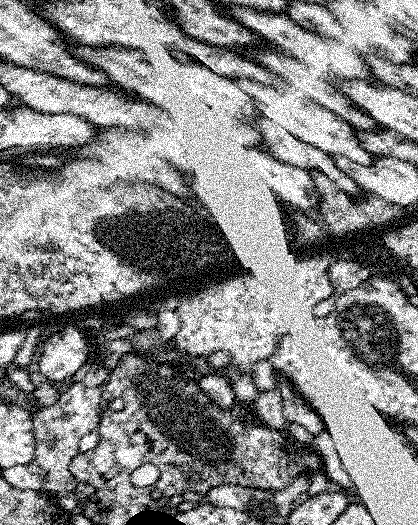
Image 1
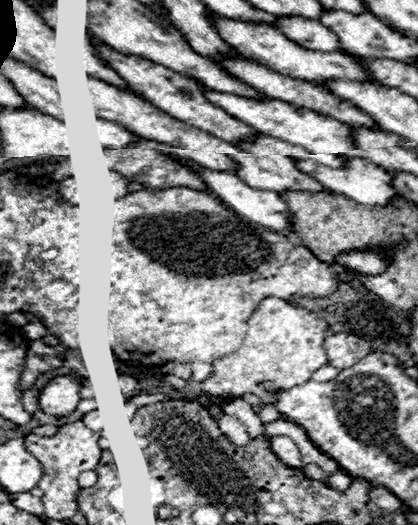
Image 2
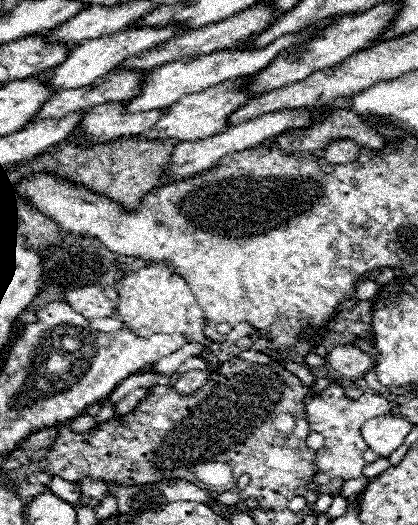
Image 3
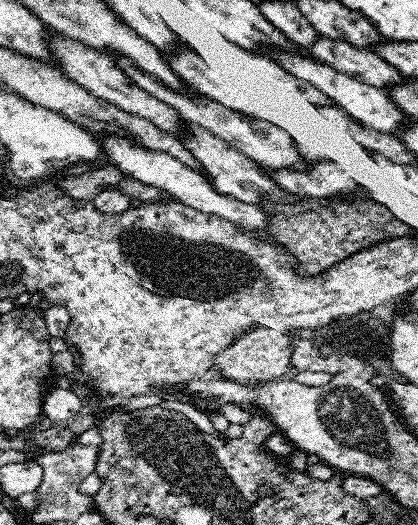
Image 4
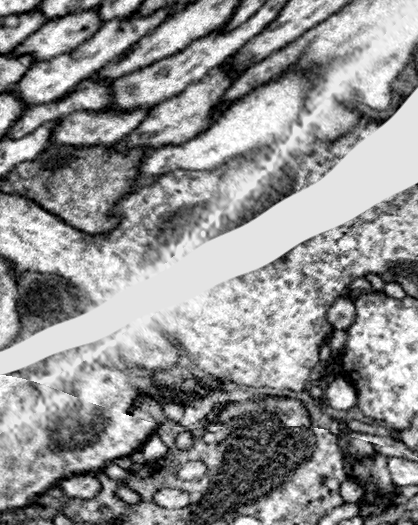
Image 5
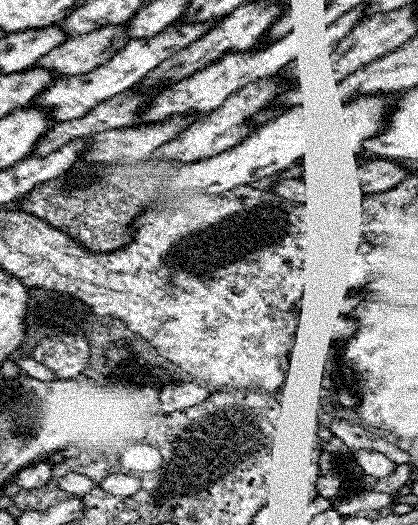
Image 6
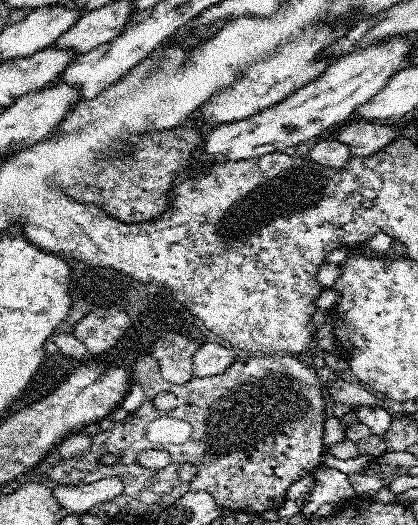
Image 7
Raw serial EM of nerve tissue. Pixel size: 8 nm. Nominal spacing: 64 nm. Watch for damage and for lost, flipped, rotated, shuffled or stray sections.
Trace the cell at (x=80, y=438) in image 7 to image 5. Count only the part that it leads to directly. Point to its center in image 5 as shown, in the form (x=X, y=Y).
(x=77, y=488)

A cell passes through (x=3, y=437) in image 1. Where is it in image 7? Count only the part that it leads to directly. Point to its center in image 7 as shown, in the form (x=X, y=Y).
(x=380, y=421)

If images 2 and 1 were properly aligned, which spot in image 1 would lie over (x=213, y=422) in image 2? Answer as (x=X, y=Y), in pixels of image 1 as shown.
(x=192, y=375)

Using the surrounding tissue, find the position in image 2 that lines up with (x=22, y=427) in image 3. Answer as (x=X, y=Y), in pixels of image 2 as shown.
(x=399, y=482)

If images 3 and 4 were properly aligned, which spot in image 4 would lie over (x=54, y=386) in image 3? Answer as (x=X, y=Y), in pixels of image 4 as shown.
(x=355, y=442)

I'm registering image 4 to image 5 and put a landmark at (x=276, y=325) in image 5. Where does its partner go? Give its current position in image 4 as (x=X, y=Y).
(x=124, y=337)

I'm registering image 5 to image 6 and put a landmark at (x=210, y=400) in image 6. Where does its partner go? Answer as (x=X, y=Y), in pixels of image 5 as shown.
(x=236, y=402)

